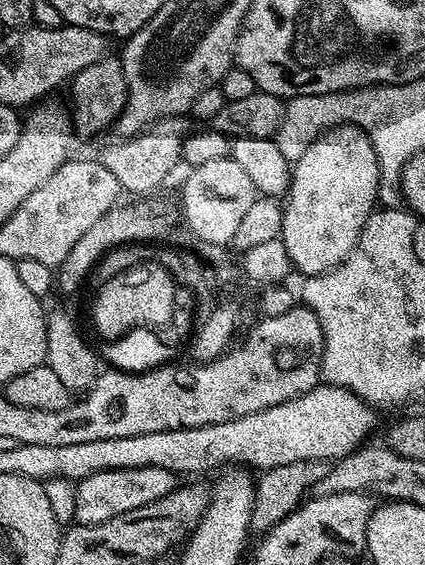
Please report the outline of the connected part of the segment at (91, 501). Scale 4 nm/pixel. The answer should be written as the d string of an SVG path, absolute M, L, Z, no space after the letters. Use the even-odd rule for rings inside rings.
M164 467L109 469L101 473L93 473L75 483L77 493L75 523L85 525L104 523L113 517L129 513L129 509L141 509L141 505L153 505L153 501L161 501L161 497L174 491L176 486L175 472Z

